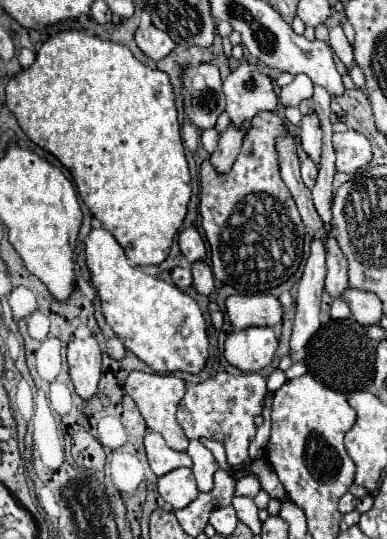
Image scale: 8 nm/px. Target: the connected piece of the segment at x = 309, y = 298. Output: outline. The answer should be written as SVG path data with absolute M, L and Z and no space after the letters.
M311 239L311 255L307 257L303 275L299 279L297 315L295 315L293 337L291 337L293 361L303 361L305 347L321 325L319 305L321 305L321 293L325 287L325 275L327 275L325 243L319 239Z

